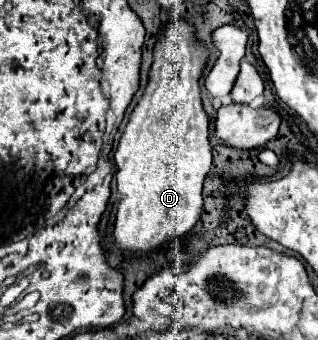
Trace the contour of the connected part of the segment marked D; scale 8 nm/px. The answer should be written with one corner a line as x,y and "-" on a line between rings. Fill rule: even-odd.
183,18
171,22
163,36
153,46
153,64
149,70
149,80
145,86
145,94
139,104
133,108
131,118
123,130
119,140
119,148
115,152
117,164
117,190
123,200
119,202
117,220
115,220
115,242
121,250
151,250
159,244
167,242
177,234
187,234
199,220
203,208
203,180
211,168
211,132
209,132
209,116
203,110
199,80
209,62
209,50
197,40
195,26

